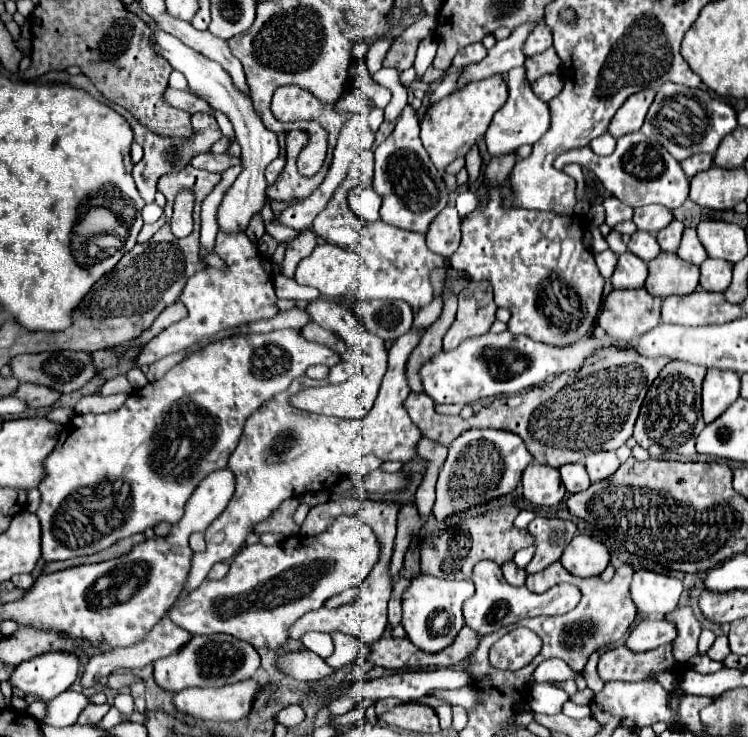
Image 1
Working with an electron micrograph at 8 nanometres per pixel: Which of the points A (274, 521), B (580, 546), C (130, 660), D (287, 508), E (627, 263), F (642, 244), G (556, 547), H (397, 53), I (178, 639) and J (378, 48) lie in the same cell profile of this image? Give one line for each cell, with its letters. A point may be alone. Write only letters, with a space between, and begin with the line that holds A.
A D
B
C I
E
F
G
H
J

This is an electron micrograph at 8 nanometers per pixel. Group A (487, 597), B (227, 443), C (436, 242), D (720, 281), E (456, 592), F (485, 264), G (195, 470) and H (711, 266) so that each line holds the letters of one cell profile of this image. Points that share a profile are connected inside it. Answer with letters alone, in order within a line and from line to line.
A
B G
C
D H
E
F

